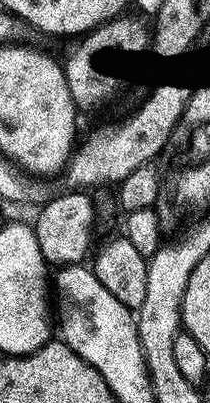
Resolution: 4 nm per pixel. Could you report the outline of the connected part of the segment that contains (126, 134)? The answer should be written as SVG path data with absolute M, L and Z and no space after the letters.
M177 78L171 79L154 93L149 102L145 104L144 111L131 121L128 127L121 130L102 131L95 130L94 134L87 134L76 155L71 161L71 170L65 177L65 184L72 189L88 189L98 181L125 179L140 167L141 164L157 160L170 141L171 135L177 128L179 121L185 116L186 109L193 98L194 89L188 82Z

